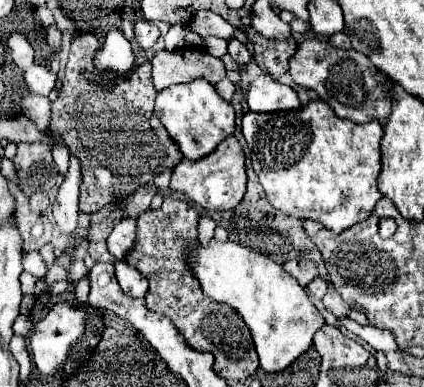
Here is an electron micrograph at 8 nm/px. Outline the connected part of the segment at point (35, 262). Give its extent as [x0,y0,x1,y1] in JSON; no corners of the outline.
[23,252,48,278]

